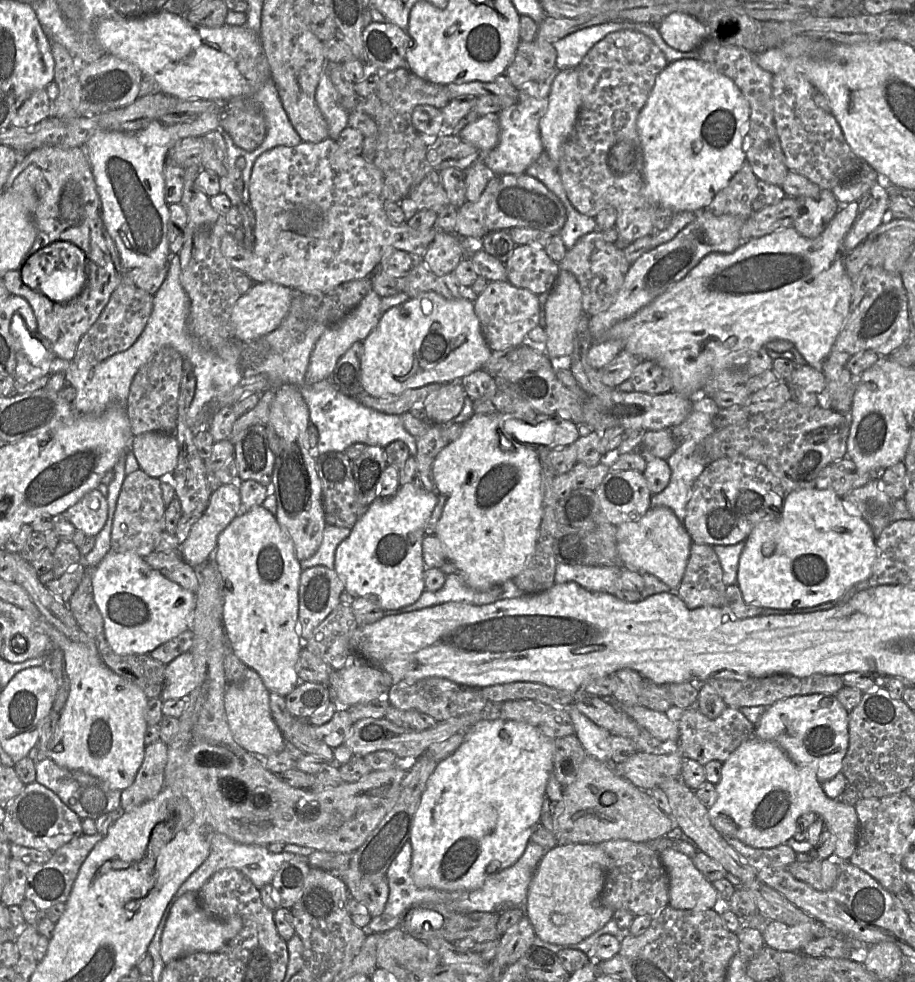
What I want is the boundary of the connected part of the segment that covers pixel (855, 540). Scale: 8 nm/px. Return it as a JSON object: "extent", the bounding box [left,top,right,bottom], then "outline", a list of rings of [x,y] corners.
{"extent":[737,488,877,608],"outline":[[[803,488],[787,493],[780,512],[760,520],[745,540],[737,571],[737,585],[747,604],[761,608],[808,608],[836,601],[853,586],[867,580],[877,554],[870,525],[845,508],[845,501],[831,489]]]}

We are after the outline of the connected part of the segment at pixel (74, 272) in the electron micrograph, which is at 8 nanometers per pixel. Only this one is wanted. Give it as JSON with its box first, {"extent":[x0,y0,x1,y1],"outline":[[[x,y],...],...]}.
{"extent":[20,241,87,301],"outline":[[[55,241],[27,256],[20,268],[22,281],[31,289],[56,301],[77,296],[87,279],[83,251],[68,241]]]}

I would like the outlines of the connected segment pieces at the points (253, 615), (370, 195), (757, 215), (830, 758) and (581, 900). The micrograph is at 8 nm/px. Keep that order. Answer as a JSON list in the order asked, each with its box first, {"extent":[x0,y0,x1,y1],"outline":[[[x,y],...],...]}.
[{"extent":[215,505,304,697],"outline":[[[259,505],[237,515],[219,534],[215,554],[224,581],[223,623],[233,651],[246,666],[259,674],[269,692],[286,697],[300,682],[295,665],[304,646],[298,629],[302,570],[294,545],[276,516]]]},{"extent":[221,138,438,293],"outline":[[[328,138],[319,143],[301,142],[297,146],[277,146],[261,154],[255,161],[249,186],[250,204],[255,217],[254,236],[252,248],[245,247],[238,242],[231,232],[226,233],[221,240],[221,252],[230,266],[246,273],[254,282],[275,282],[287,286],[294,292],[312,293],[329,291],[337,286],[352,280],[359,280],[369,276],[373,269],[381,262],[383,257],[392,250],[403,250],[420,260],[434,240],[438,228],[418,231],[407,223],[396,225],[386,215],[384,210],[385,198],[383,196],[383,173],[373,164],[367,162],[361,155],[352,156],[340,147],[337,140]]]},{"extent":[741,196,801,241],"outline":[[[784,196],[779,202],[752,212],[741,228],[743,241],[772,233],[776,230],[793,227],[795,219],[801,212],[801,198]]]},{"extent":[754,695,849,784],"outline":[[[834,695],[792,696],[768,706],[754,724],[754,733],[761,740],[776,743],[795,764],[813,768],[822,784],[842,770],[849,743],[848,714]]]},{"extent":[525,844,614,945],"outline":[[[558,844],[546,851],[525,903],[525,915],[537,938],[555,945],[576,944],[612,919],[614,911],[600,901],[609,865],[609,857],[597,844]]]}]

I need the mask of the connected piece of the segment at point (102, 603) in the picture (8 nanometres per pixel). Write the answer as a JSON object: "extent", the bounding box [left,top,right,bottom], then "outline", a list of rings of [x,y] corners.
{"extent":[92,551,196,655],"outline":[[[109,551],[94,568],[92,591],[103,616],[105,638],[118,655],[150,654],[161,644],[192,628],[196,594],[168,580],[134,552]]]}

